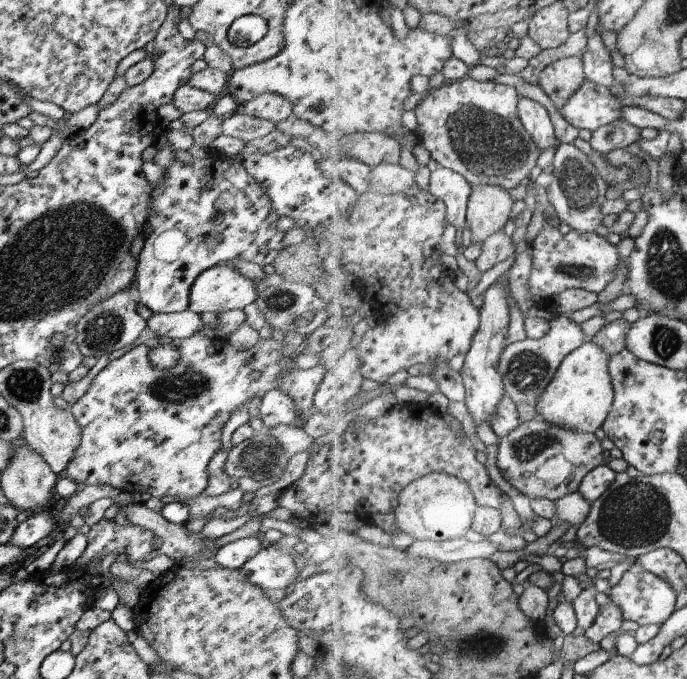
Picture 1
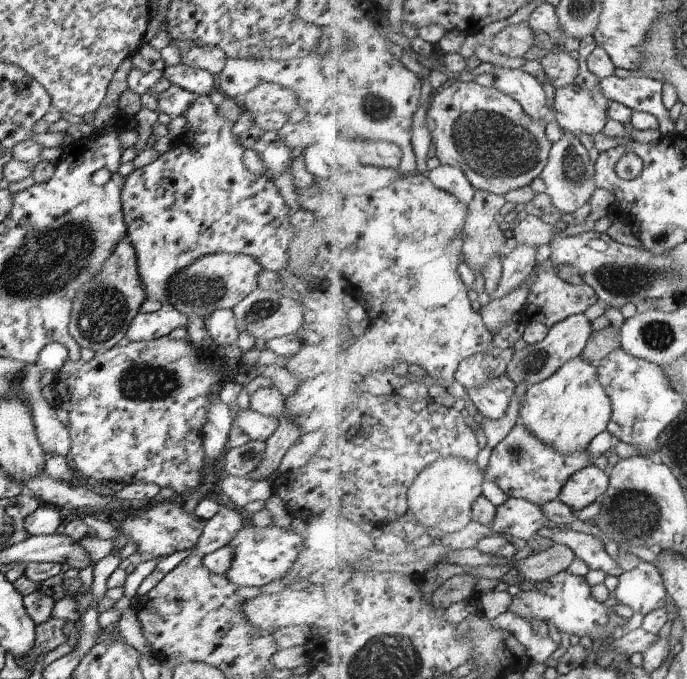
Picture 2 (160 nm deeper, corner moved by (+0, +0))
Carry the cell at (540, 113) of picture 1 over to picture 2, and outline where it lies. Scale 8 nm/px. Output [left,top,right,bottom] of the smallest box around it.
[494,66,552,122]

